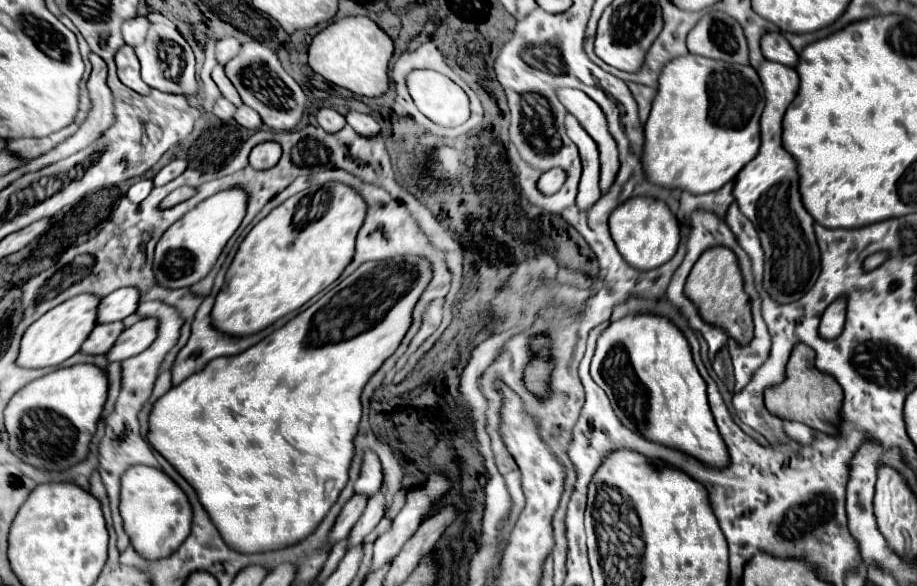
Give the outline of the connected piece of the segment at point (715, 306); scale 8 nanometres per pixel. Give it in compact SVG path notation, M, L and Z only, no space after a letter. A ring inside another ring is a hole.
M712 247L704 251L704 255L696 261L692 267L686 287L684 287L686 297L696 305L700 317L714 325L724 329L728 337L732 337L740 347L748 345L752 341L752 315L750 315L750 305L748 305L748 295L744 293L744 281L738 269L738 261L734 253L726 247Z

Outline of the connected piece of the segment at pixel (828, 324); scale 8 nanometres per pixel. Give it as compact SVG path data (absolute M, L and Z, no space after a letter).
M844 299L834 301L834 303L824 311L822 321L820 321L820 327L818 327L822 339L828 339L828 341L830 341L830 339L836 339L836 337L842 333L842 329L844 329L844 313L846 313L846 303L844 303Z

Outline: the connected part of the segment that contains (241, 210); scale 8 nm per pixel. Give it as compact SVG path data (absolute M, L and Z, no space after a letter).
M230 189L216 193L178 219L158 241L152 261L156 283L166 289L184 289L202 281L214 267L228 239L236 233L246 215L246 193Z

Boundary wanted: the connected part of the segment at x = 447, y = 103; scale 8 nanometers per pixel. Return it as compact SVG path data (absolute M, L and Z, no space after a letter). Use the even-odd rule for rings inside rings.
M422 69L406 77L408 93L422 115L442 127L462 125L470 117L466 93L438 71Z

